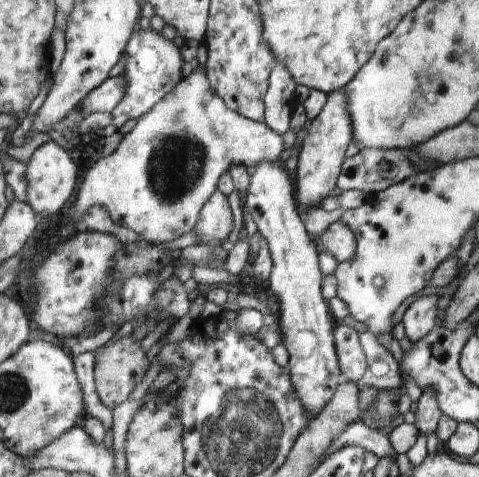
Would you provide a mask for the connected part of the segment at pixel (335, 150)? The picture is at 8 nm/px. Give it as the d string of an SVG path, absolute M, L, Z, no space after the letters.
M340 116L340 120L317 120L302 142L302 150L298 157L296 182L298 182L298 202L307 210L310 206L321 205L330 192L337 186L341 175L341 167L345 163L346 151L354 138L354 130L350 116Z

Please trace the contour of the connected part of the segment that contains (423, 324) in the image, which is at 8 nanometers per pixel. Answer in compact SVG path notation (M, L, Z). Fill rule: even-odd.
M434 294L422 295L408 306L403 322L405 336L412 343L422 340L438 324L438 297Z

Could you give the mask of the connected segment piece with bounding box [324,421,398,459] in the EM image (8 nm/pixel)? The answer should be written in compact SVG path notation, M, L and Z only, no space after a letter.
M361 421L350 424L340 436L336 436L332 440L332 444L328 446L324 456L330 457L334 452L342 450L346 446L362 446L364 450L374 453L379 459L384 458L384 456L390 456L393 459L398 457L398 452L392 448L386 432L370 428Z

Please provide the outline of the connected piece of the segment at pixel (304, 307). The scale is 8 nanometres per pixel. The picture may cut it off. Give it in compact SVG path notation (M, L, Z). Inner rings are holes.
M260 162L256 166L246 190L245 208L270 248L274 268L267 282L268 289L278 296L280 302L280 310L275 316L282 333L281 344L288 350L287 368L290 378L294 378L294 386L298 386L298 398L302 398L302 406L306 406L306 414L312 419L336 396L342 372L338 366L340 360L336 360L336 339L332 338L334 326L320 290L320 256L312 236L306 234L298 216L288 172L280 166L282 164L276 166L268 162Z

